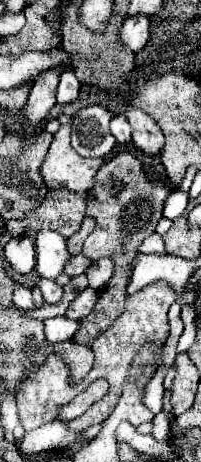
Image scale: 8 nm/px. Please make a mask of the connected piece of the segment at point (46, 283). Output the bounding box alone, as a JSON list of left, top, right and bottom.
[37,279,63,303]

